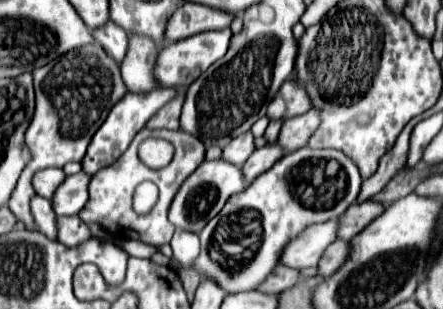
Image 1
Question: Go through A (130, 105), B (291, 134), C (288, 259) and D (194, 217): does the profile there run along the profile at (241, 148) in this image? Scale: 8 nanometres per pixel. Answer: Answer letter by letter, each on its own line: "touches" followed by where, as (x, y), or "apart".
A: apart
B: apart
C: apart
D: touches (231, 162)

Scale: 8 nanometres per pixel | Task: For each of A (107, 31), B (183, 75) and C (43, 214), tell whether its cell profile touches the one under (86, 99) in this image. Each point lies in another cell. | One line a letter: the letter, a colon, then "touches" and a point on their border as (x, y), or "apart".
A: touches (107, 53)
B: apart
C: touches (32, 213)

